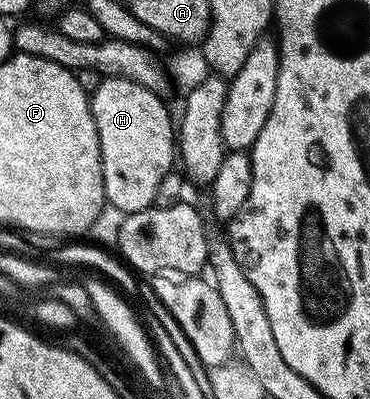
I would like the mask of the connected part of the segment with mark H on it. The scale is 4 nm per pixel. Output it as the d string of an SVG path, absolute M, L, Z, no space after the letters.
M106 78L101 81L100 87L91 91L90 101L92 103L92 115L96 121L98 128L98 140L100 141L100 155L102 156L102 172L104 173L104 197L107 205L112 206L116 210L120 210L121 215L133 214L139 210L147 210L149 206L153 205L156 201L156 193L158 192L158 184L162 184L162 180L168 174L173 173L175 163L178 158L178 134L174 129L174 118L168 115L168 110L165 99L159 98L154 92L150 92L146 88L142 88L142 84L134 84L129 78Z

